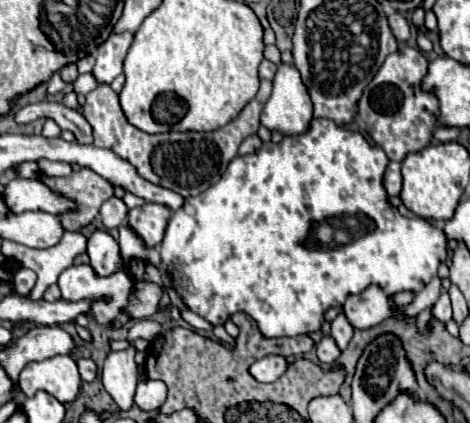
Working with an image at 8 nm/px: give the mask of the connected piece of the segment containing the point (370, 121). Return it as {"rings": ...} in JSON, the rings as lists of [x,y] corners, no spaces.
{"rings":[[[405,46],[393,54],[389,54],[375,74],[375,78],[363,90],[357,110],[359,118],[365,124],[369,136],[385,150],[389,160],[401,162],[409,152],[417,152],[431,142],[431,132],[437,128],[439,102],[433,94],[421,92],[421,78],[427,74],[425,56]]]}

